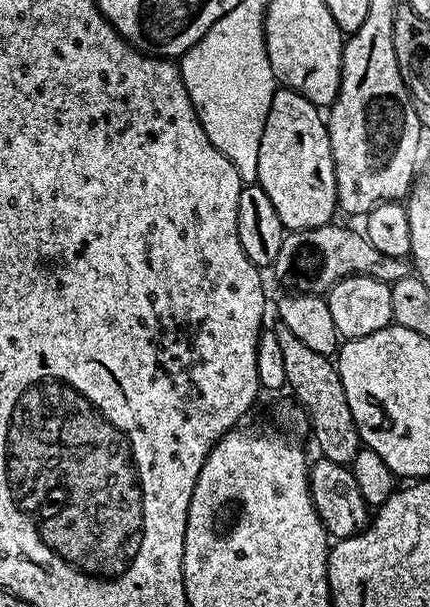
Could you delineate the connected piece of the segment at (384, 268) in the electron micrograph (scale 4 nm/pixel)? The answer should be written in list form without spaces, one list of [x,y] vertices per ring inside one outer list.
[[[332,223],[288,232],[281,243],[281,252],[277,254],[273,272],[287,288],[284,290],[325,295],[338,281],[352,275],[372,277],[388,283],[405,279],[412,276],[413,265],[406,257],[381,255],[381,251],[377,251],[377,247],[373,247],[362,232],[354,233],[343,225]]]

